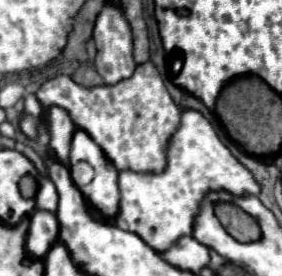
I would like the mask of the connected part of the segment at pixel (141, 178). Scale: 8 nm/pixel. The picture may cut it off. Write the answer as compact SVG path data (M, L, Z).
M187 109L181 115L181 127L169 143L167 169L163 173L119 173L119 213L113 224L137 233L153 251L163 253L175 239L191 235L199 203L211 189L225 189L233 195L259 193L253 175L219 141L211 123L201 113Z

